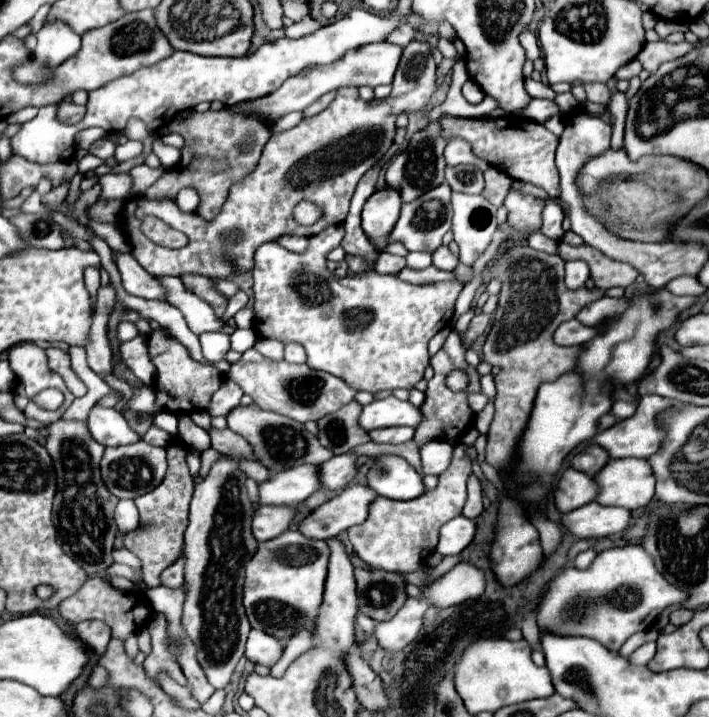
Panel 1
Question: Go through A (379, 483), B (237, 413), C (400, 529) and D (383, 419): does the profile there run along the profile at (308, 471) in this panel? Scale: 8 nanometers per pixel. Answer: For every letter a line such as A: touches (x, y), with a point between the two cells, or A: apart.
A: apart
B: touches (295, 465)
C: apart
D: apart

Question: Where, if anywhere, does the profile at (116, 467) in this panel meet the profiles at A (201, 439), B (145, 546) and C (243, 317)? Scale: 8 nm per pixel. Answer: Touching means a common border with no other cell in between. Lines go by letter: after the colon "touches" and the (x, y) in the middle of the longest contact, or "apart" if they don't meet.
A: apart
B: touches (163, 477)
C: apart

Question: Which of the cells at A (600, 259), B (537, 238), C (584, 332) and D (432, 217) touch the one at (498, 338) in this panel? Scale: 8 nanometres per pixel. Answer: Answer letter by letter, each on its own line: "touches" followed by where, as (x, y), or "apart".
A: touches (560, 257)
B: touches (538, 249)
C: touches (557, 343)
D: apart

